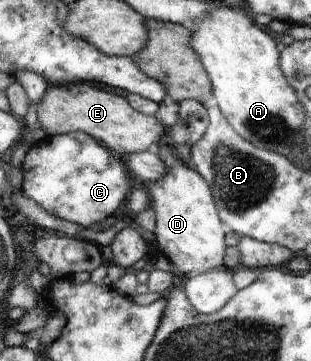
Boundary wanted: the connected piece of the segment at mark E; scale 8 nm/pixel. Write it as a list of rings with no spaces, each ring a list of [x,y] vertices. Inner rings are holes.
[[[89,83],[50,86],[36,106],[36,115],[38,124],[46,132],[47,137],[77,131],[84,132],[95,137],[95,140],[101,144],[107,143],[107,148],[121,157],[153,150],[168,130],[155,117],[144,115],[136,110],[126,98],[89,86]]]

